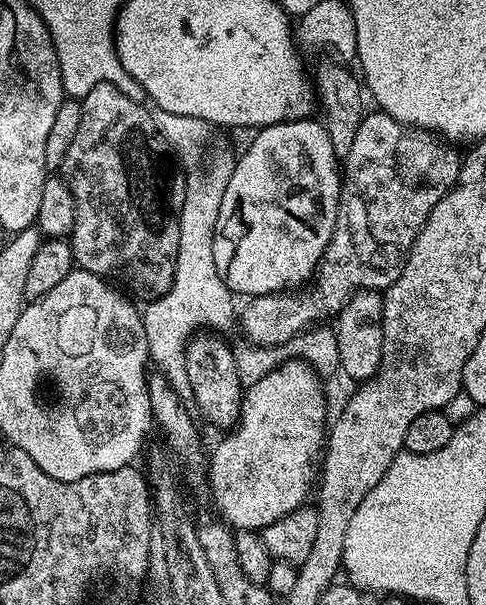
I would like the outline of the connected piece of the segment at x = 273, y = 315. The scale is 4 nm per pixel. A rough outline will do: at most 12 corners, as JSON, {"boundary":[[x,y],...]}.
{"boundary":[[366,113],[335,232],[300,292],[258,294],[239,330],[274,346],[388,290],[463,154]]}

